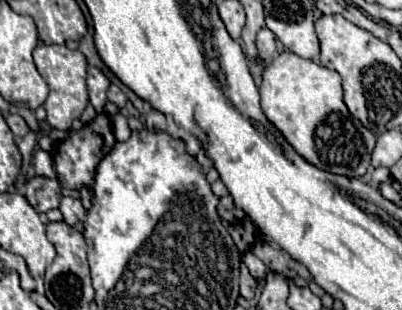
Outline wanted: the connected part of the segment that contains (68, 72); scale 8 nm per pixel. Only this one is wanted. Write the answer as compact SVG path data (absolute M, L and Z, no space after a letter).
M40 44L34 50L34 62L38 72L42 74L42 78L46 80L50 94L44 102L44 108L48 112L48 122L50 126L58 128L58 130L68 130L72 126L74 120L80 118L80 114L84 112L86 104L88 104L88 90L86 90L86 56L80 50L70 50L66 46L46 46Z

